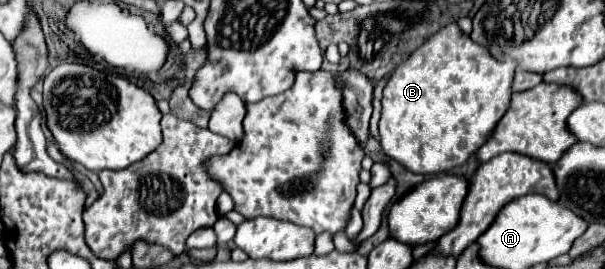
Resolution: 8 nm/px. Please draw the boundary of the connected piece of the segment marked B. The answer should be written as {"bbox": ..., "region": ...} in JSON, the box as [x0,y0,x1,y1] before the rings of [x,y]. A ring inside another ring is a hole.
{"bbox":[379,24,515,174],"region":[[[449,24],[433,34],[421,48],[417,48],[395,72],[383,88],[379,134],[381,148],[413,174],[437,174],[463,166],[493,134],[497,122],[509,108],[511,82],[515,62],[495,60],[483,46],[461,34],[457,24]]]}

